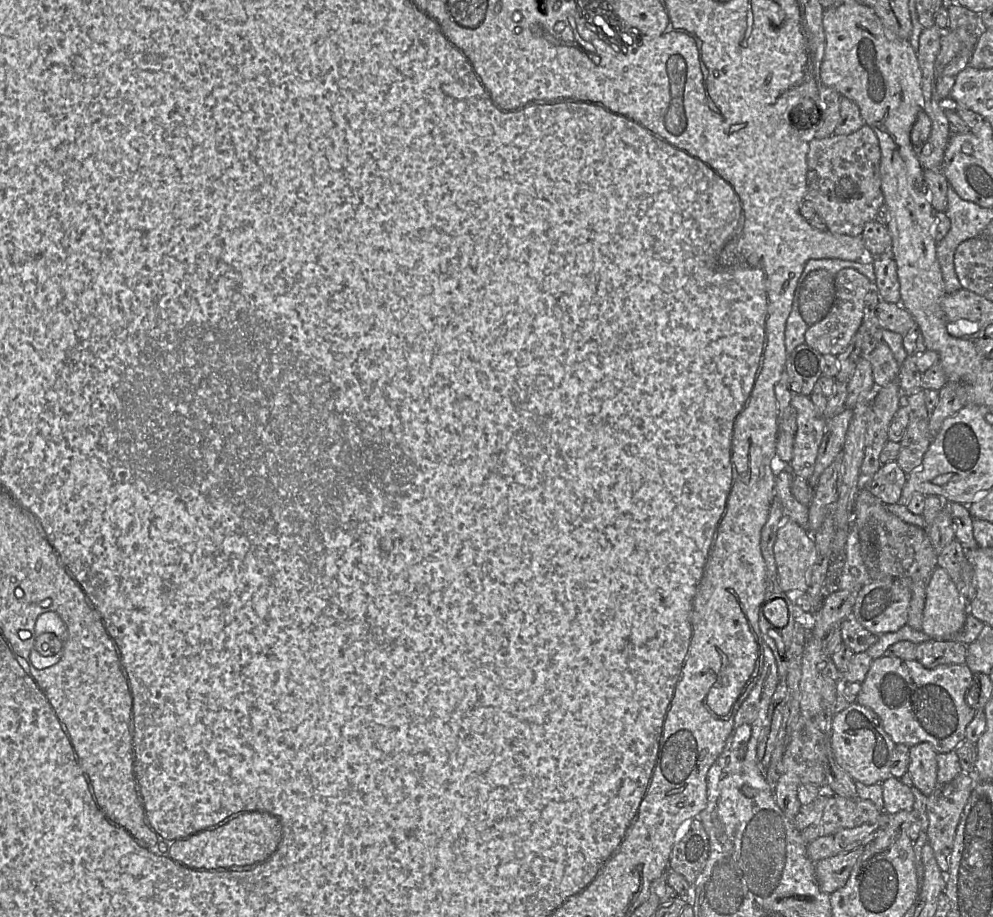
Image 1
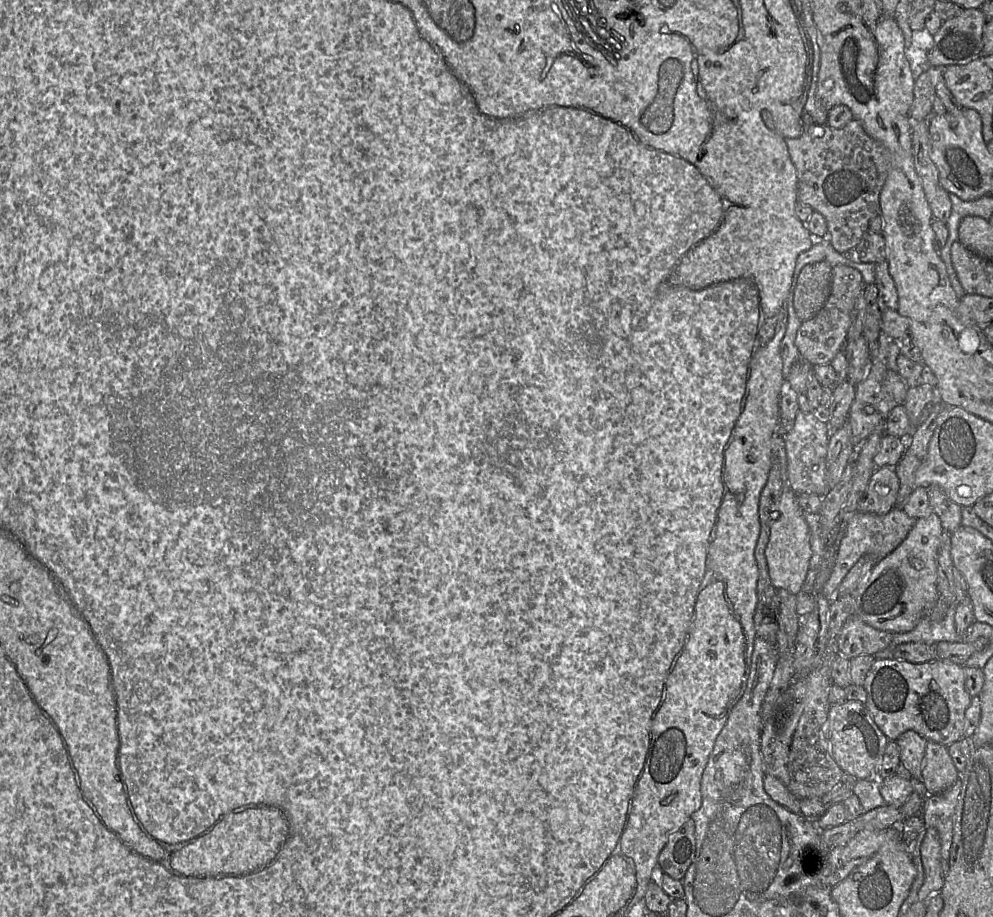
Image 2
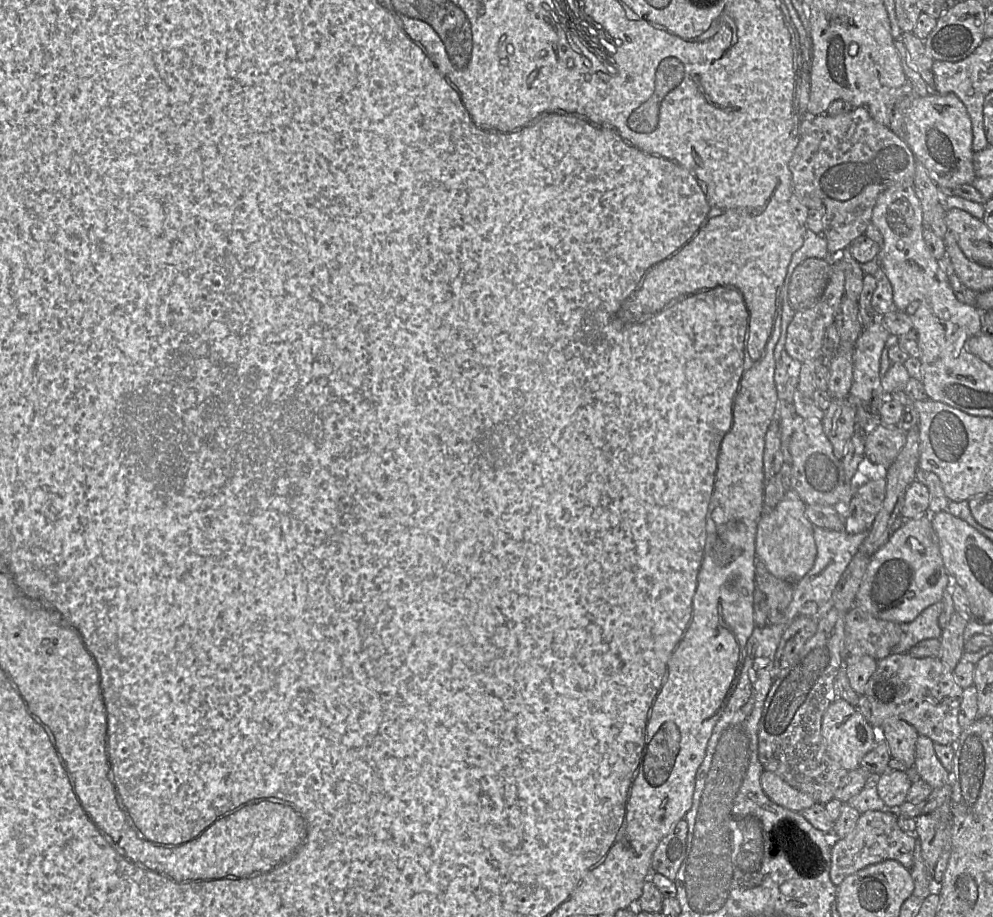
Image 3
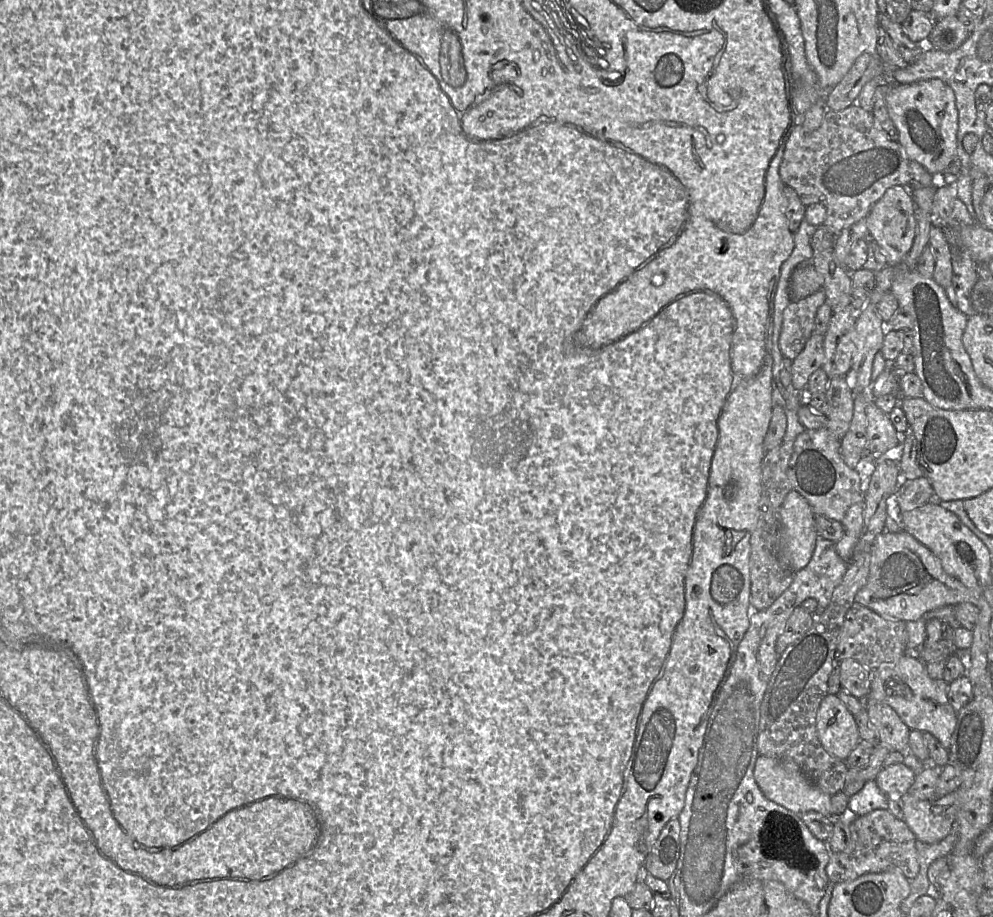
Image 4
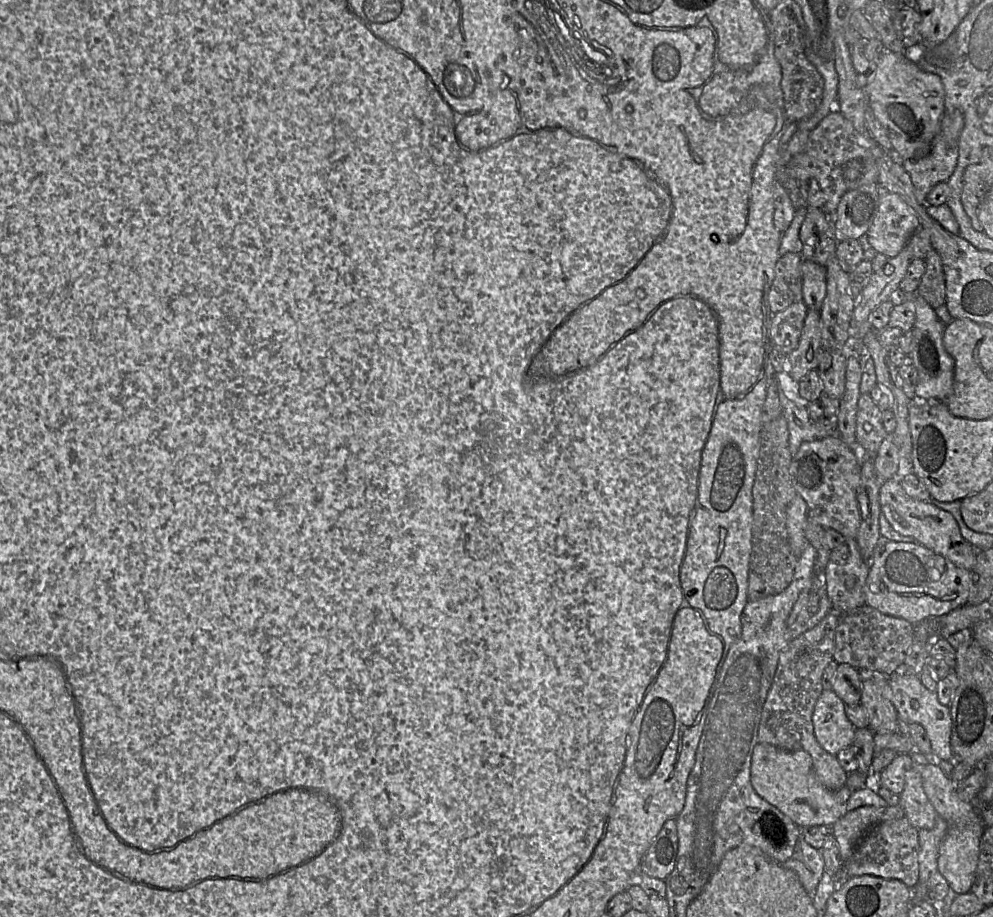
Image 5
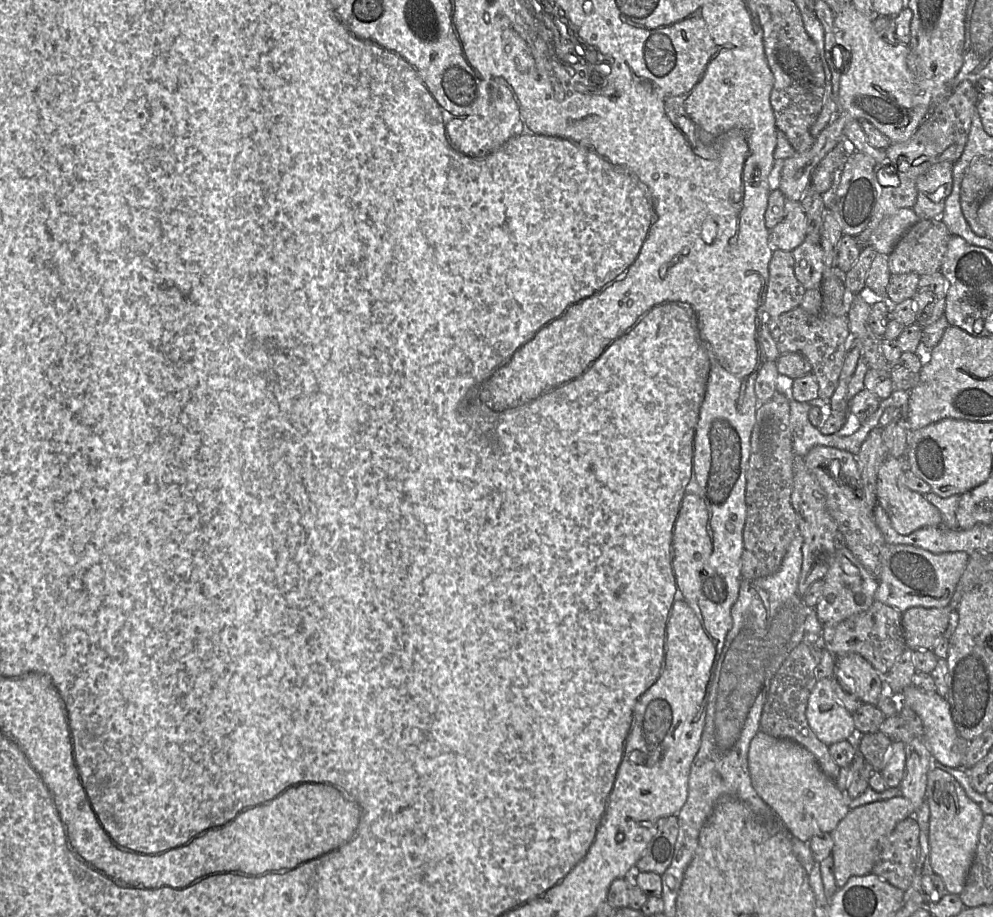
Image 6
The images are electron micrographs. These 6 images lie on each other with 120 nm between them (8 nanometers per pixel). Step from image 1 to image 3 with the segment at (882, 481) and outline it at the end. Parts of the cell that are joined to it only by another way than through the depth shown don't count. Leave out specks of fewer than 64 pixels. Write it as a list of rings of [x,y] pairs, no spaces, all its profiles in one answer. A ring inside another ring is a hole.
[[[886,479],[857,484],[848,507],[843,507],[844,530],[849,534],[869,531],[886,495]]]

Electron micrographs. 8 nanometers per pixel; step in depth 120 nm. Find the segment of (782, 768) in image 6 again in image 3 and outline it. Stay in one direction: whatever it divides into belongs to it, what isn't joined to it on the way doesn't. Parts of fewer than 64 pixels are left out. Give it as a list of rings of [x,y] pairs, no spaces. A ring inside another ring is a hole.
[[[771,771],[762,772],[761,785],[765,794],[774,803],[795,812],[800,812],[816,803],[810,795],[795,789]]]

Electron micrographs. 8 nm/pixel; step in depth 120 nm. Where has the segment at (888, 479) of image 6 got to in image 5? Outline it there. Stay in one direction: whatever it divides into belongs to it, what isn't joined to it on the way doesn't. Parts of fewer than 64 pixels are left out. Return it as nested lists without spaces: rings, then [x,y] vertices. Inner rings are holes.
[[[895,477],[885,481],[880,487],[880,508],[892,528],[899,534],[912,537],[918,544],[943,556],[957,567],[972,571],[977,557],[977,550],[961,535],[960,528],[954,516],[930,500],[921,501],[909,496],[900,484],[900,478]]]

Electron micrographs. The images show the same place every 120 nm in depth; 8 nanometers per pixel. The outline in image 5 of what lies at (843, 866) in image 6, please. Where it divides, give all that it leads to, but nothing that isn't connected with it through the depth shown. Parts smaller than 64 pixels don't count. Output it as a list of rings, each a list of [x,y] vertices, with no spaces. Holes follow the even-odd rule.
[[[900,805],[874,807],[861,806],[847,812],[832,826],[833,836],[838,843],[842,863],[853,854],[862,836],[874,825],[904,816]]]

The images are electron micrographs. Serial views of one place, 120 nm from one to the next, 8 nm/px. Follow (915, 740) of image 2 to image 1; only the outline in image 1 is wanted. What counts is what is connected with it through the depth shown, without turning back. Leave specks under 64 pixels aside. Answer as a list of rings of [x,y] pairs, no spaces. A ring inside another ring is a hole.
[[[919,743],[909,748],[908,772],[913,784],[929,797],[938,787],[937,752],[929,743]]]

